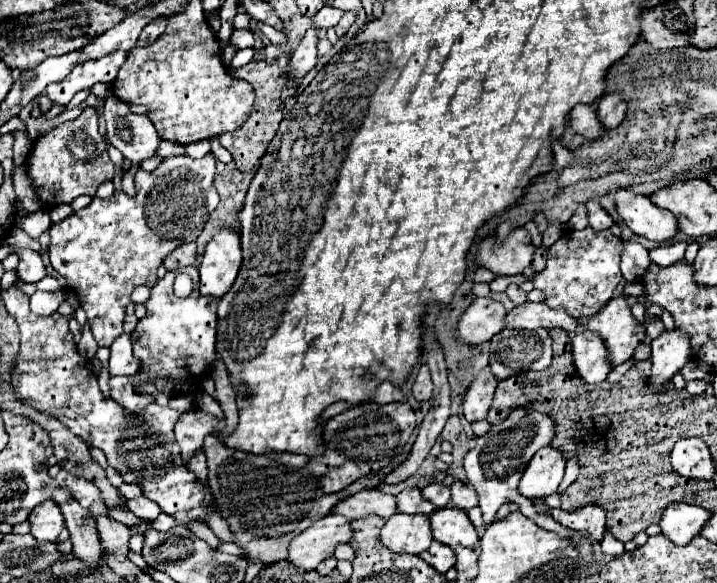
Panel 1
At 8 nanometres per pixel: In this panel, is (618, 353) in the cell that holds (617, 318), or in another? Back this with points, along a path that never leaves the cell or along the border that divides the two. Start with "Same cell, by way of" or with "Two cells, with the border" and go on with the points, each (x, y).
Same cell, by way of (616, 336)

